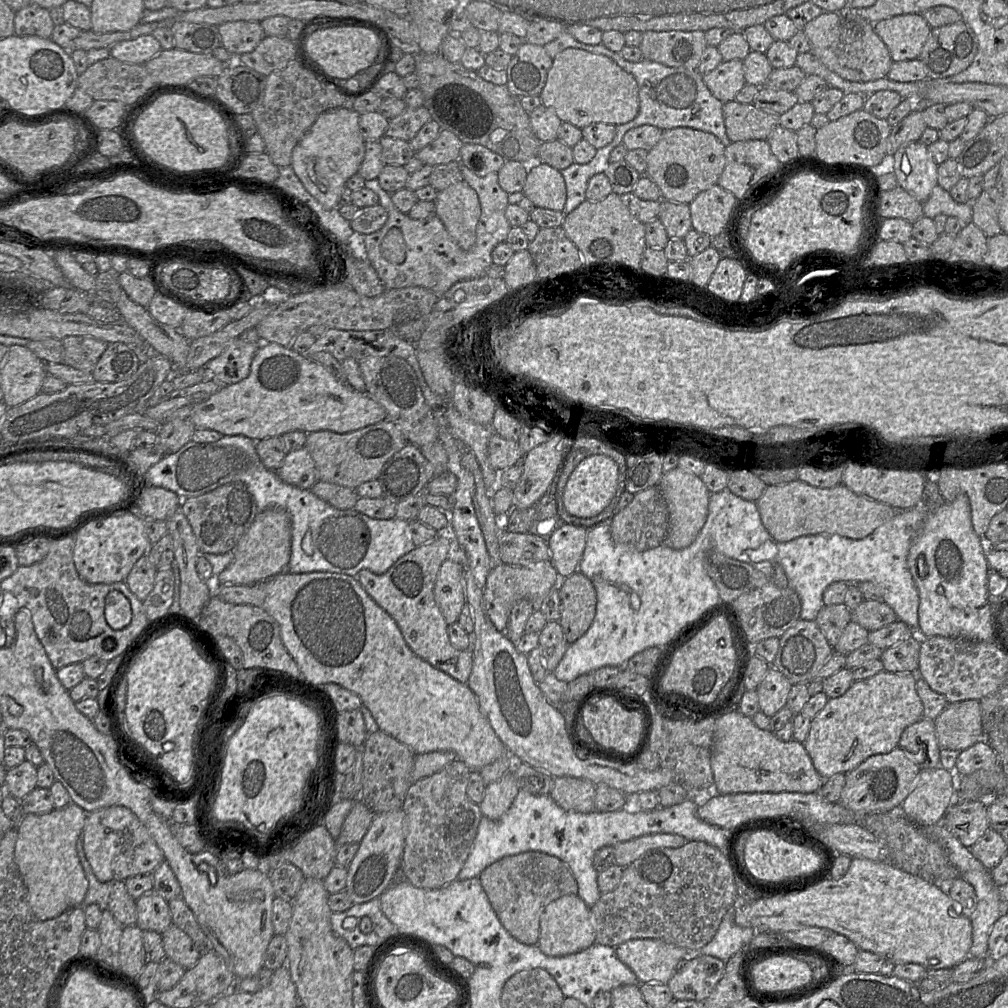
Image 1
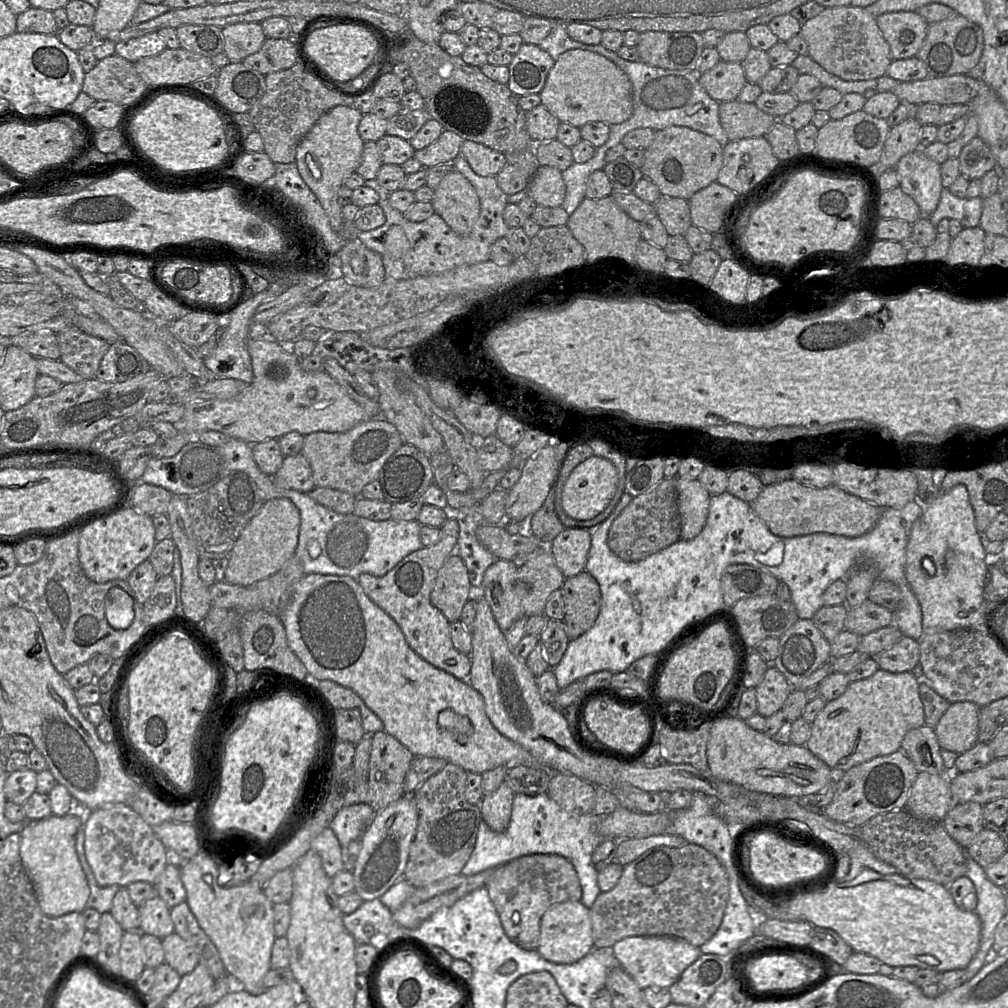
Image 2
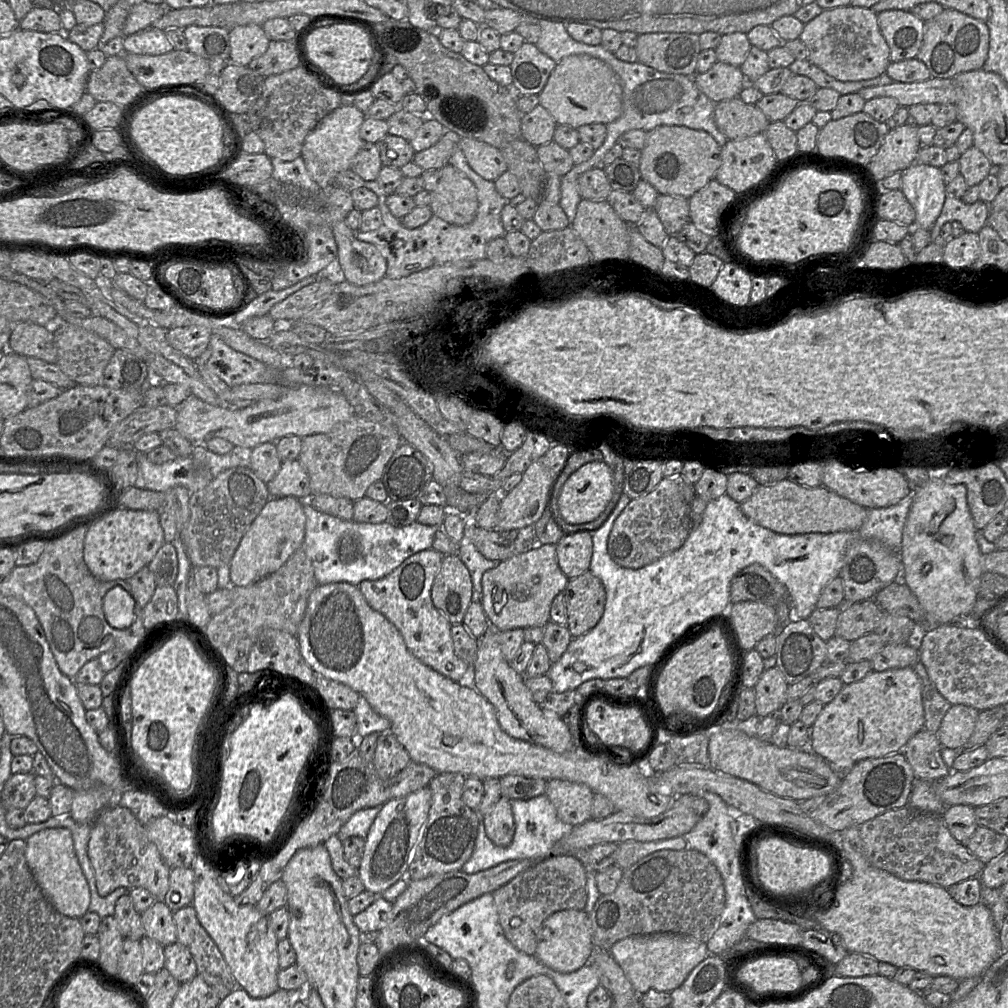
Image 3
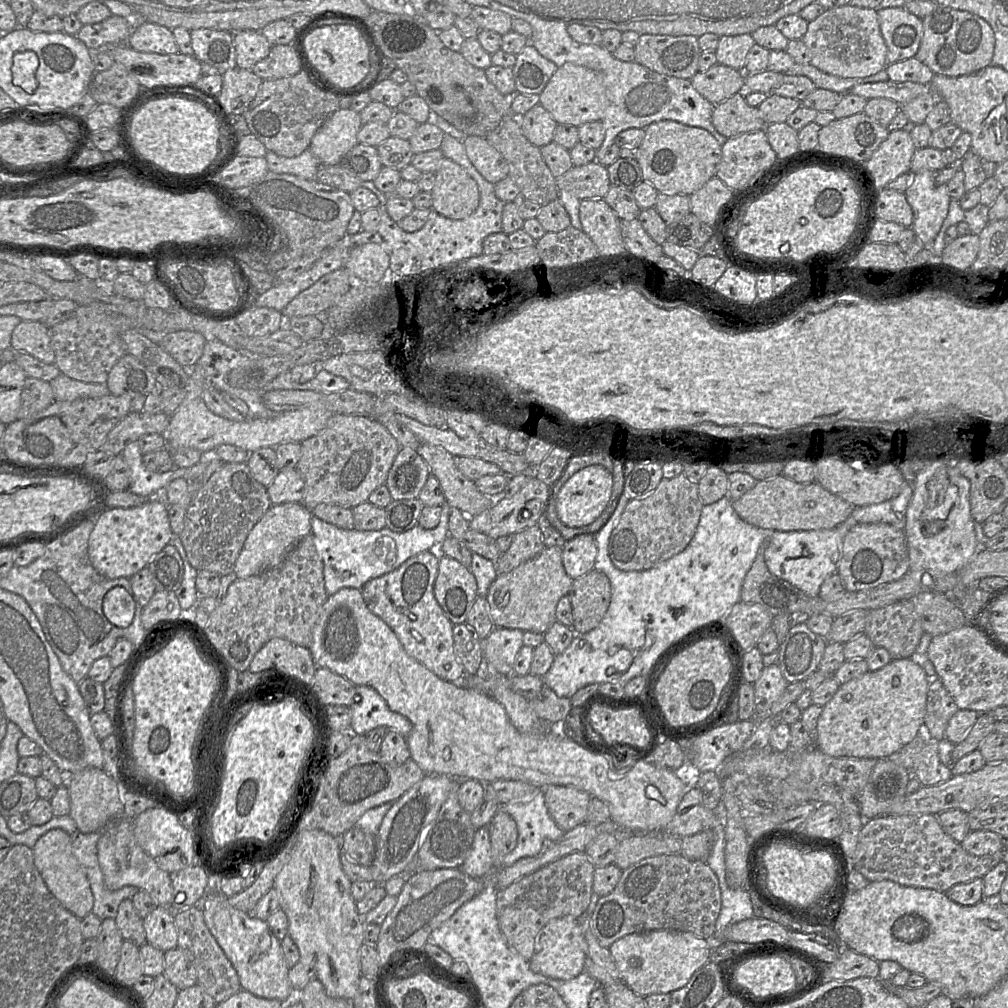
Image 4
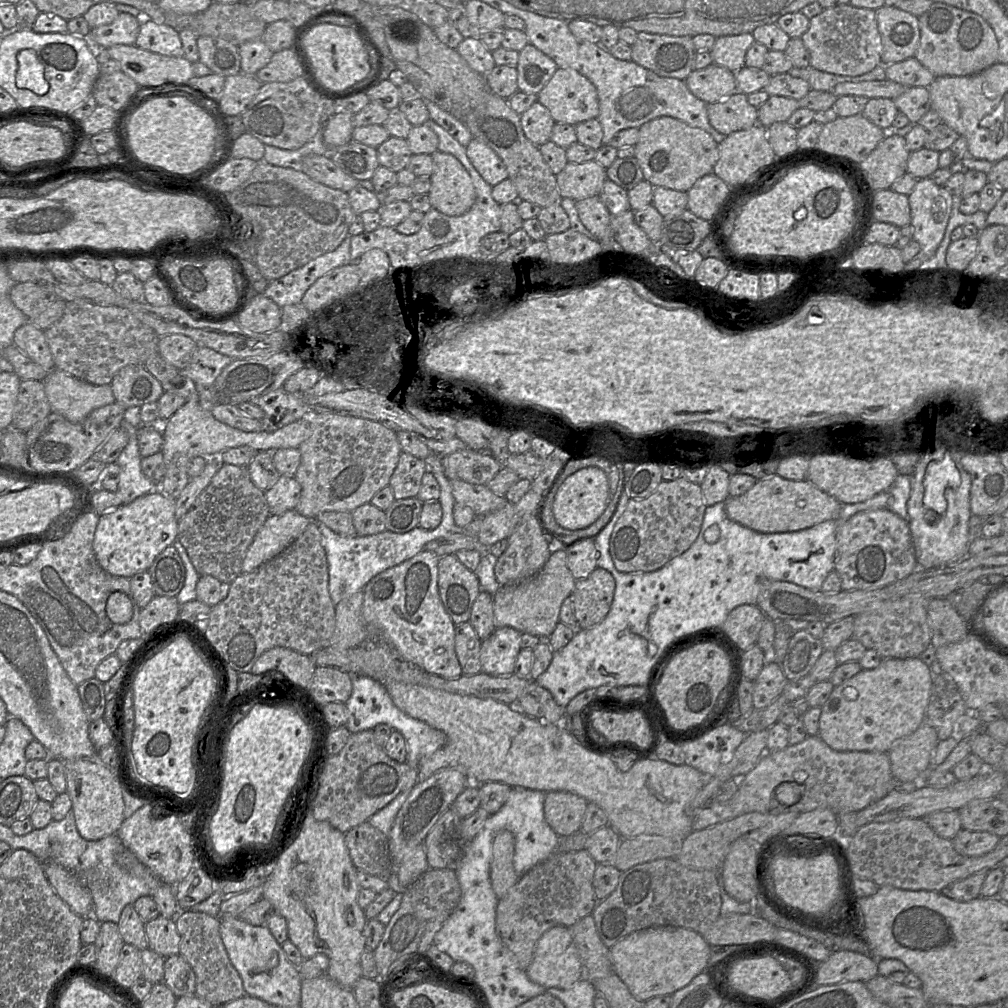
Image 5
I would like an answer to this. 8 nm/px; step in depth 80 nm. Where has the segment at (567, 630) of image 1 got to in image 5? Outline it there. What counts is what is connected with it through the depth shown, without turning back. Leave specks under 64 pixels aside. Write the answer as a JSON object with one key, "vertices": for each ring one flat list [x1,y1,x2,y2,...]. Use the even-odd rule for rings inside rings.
{"vertices":[[596,567,587,577,575,581,570,596,579,628,589,628,606,617,614,591,615,579,604,568]]}

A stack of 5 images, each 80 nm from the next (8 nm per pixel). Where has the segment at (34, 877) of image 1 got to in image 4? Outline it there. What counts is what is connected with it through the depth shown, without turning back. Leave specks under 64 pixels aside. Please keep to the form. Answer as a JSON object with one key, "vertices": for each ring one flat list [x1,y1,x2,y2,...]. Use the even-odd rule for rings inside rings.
{"vertices":[[62,829,47,831,32,848,35,867,51,894,79,919,92,912,94,898,86,873,72,852,70,836]]}

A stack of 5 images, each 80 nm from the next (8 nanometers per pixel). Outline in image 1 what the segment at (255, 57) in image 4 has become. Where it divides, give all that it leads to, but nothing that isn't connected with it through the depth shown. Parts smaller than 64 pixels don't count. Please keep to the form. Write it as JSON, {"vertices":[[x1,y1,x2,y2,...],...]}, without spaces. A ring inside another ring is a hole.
{"vertices":[[233,21,218,26,222,46,235,58,253,51,266,36,260,23]]}

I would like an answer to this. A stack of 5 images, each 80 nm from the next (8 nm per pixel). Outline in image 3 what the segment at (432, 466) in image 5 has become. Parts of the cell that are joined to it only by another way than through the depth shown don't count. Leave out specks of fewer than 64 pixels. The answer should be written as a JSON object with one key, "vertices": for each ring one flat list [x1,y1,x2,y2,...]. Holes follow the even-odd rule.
{"vertices":[[303,500,303,509,306,525,302,548,312,562,319,585,348,582,359,586,364,580,381,579,408,557,432,548,435,533,442,529,442,524,424,525,417,521,396,527,386,521,375,524,343,520,315,509,308,500]]}

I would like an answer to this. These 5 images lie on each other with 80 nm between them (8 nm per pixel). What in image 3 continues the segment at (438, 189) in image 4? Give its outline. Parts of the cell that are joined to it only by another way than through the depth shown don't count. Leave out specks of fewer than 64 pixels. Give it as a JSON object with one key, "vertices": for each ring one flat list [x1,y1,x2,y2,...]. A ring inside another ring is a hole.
{"vertices":[[451,164,440,169,437,186,430,193,429,206,433,215,457,226,469,224,474,219,478,208,476,187]]}

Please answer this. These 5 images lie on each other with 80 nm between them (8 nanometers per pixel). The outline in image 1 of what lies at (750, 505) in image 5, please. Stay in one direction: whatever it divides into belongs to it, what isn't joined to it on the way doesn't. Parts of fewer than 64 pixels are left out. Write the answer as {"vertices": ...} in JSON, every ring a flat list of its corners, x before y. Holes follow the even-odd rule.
{"vertices":[[799,479,767,485,756,505,763,526,778,542,821,533,862,539,896,515,895,509,888,504,869,501,842,483,829,488,819,488]]}

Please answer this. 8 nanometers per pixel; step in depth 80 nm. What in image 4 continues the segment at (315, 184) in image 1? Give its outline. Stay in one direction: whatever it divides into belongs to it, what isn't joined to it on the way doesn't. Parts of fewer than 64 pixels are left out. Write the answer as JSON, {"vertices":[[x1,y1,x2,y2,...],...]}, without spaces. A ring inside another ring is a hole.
{"vertices":[[351,108,332,113,313,136,309,149,321,164,338,165,357,143,362,126,359,113]]}

